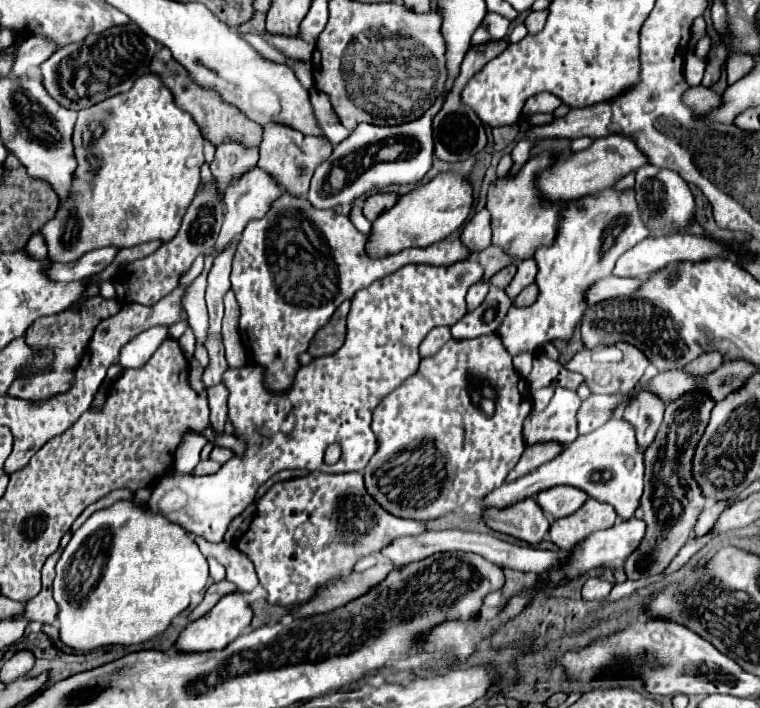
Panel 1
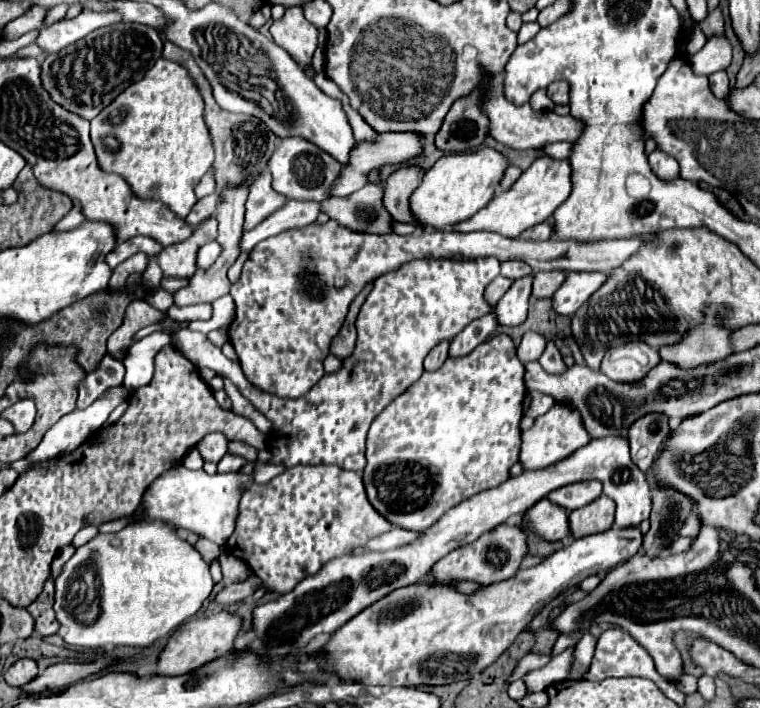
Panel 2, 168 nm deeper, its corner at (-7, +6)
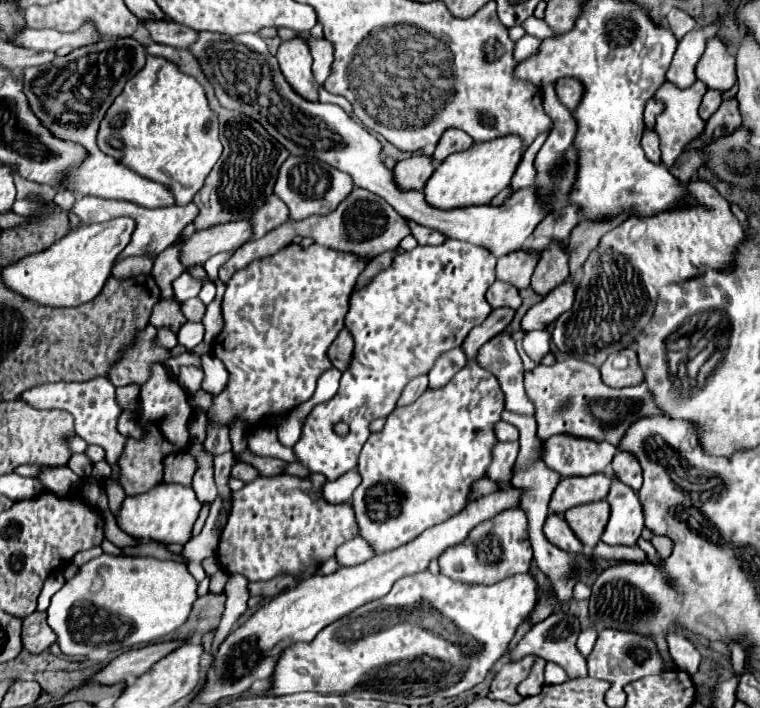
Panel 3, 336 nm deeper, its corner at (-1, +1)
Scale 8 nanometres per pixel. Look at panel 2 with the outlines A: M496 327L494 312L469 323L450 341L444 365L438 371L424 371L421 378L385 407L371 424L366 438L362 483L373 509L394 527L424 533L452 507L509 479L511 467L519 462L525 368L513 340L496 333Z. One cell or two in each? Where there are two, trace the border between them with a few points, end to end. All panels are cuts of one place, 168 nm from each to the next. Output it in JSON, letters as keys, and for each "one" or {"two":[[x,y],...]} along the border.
{"A":{"two":[[495,333],[462,357],[448,358]]}}

